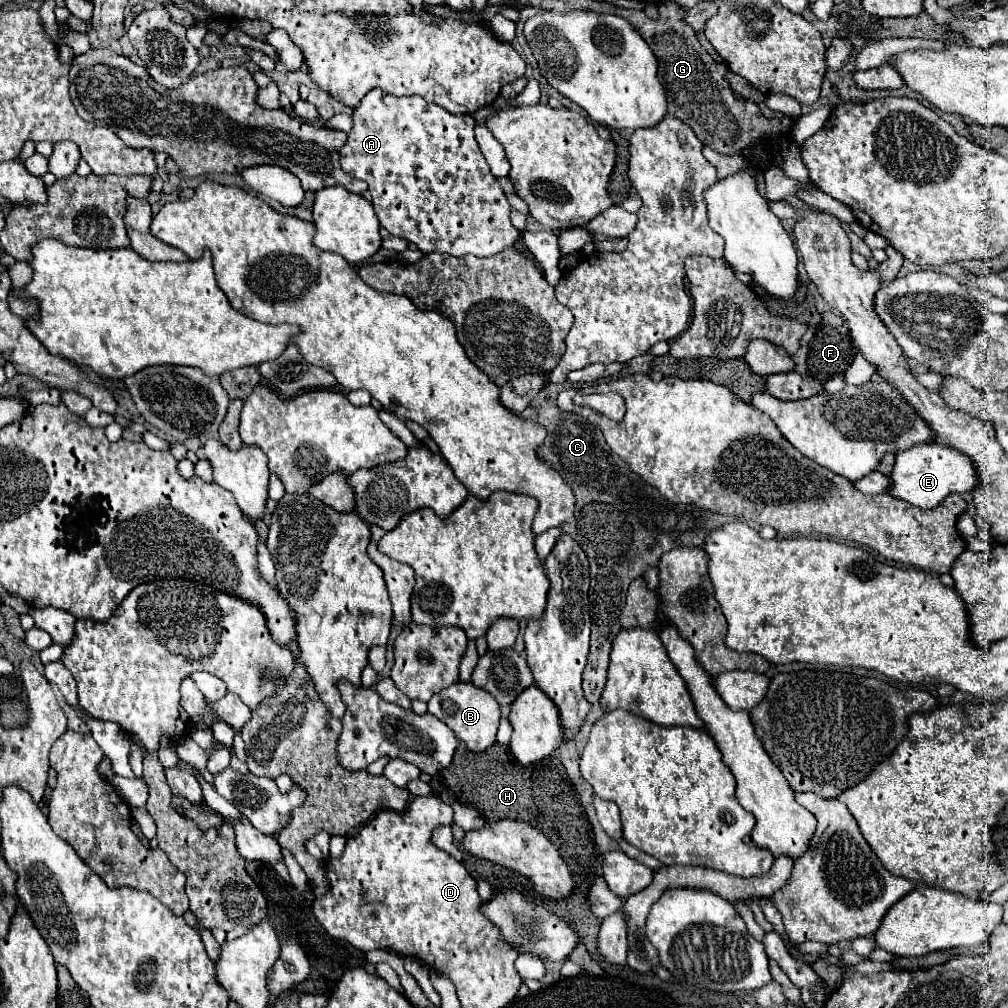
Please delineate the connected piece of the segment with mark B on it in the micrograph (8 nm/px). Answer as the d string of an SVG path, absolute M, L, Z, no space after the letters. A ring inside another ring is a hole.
M456 682L450 688L434 694L428 702L428 712L438 720L442 720L456 734L456 738L462 740L466 748L472 752L482 752L496 740L500 706L498 702L494 702L494 698L490 698L490 694L484 694L484 690L478 690L470 682Z

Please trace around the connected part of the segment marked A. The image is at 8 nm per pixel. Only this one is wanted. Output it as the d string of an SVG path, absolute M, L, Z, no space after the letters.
M374 88L374 90L370 90L362 98L362 102L358 104L358 108L354 108L352 120L354 120L354 126L348 132L346 144L340 148L340 164L342 164L342 170L346 174L358 178L358 180L364 180L368 184L368 192L372 194L374 212L376 212L380 224L392 236L400 236L400 238L406 238L408 242L414 242L418 246L418 250L422 250L424 254L430 254L430 252L446 252L446 254L452 254L452 256L466 256L466 254L492 256L492 254L500 254L506 248L510 248L510 246L516 244L516 240L520 238L520 232L510 222L512 206L510 206L510 202L508 202L502 186L498 184L498 180L492 176L490 166L488 166L488 162L484 160L484 156L482 156L482 152L478 148L478 142L474 140L476 120L474 120L472 114L450 114L448 110L444 110L442 106L438 106L434 102L426 102L422 96L398 98L398 96L392 96L392 94L388 94L388 92L380 90L380 88Z

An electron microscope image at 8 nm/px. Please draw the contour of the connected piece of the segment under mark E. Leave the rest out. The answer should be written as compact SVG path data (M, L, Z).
M930 442L910 446L894 456L888 492L894 498L900 498L916 508L934 508L952 492L970 492L974 488L974 482L978 482L978 478L974 478L974 466L968 458L964 458L964 454L958 454L958 450L946 450L946 446Z

